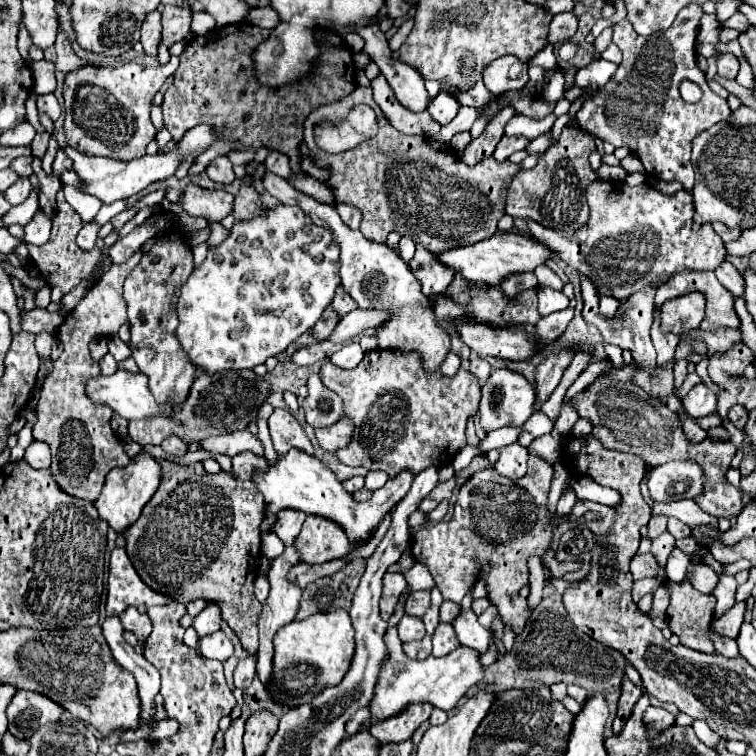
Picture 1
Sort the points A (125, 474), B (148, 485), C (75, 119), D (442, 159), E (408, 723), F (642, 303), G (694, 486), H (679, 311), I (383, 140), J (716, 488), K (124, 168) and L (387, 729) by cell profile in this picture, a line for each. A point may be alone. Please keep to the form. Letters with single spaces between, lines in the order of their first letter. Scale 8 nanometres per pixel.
A B
C
D I
E L
F
G
H
J
K

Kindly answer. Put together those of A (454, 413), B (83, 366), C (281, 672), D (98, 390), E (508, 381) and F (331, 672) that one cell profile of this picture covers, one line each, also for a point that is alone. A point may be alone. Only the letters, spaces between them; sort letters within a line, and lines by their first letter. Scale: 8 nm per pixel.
A
B
C F
D
E

